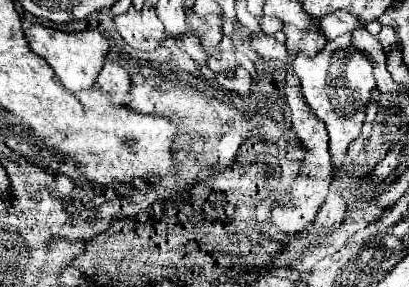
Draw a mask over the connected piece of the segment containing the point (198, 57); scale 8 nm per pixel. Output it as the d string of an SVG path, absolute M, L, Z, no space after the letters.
M186 33L181 40L184 43L186 51L191 58L194 59L198 68L207 65L207 56L202 50L200 40L194 35L194 33Z

